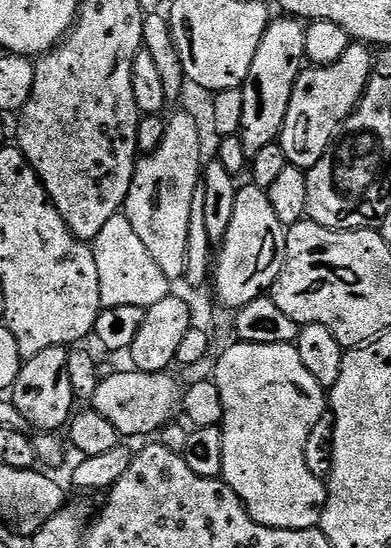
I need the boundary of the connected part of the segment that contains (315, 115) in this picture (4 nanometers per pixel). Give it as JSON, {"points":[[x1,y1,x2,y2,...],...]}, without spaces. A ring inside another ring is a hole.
{"points":[[352,42,342,58,333,64,308,66,301,71,294,82,294,94,290,94,290,110,286,110,286,122,278,141,289,164,307,170,324,157,368,89,373,67,373,49,369,45]]}

